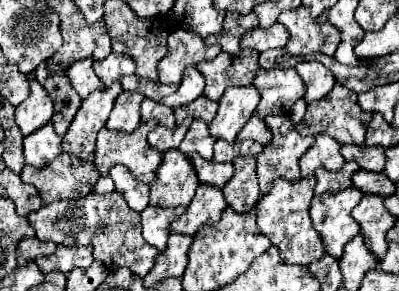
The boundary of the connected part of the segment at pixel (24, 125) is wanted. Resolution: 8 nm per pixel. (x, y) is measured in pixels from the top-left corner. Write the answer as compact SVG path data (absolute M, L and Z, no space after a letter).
M30 73L28 79L30 79L30 97L16 107L16 123L24 137L44 127L54 115L52 99L44 91L44 87L34 79L34 73Z

